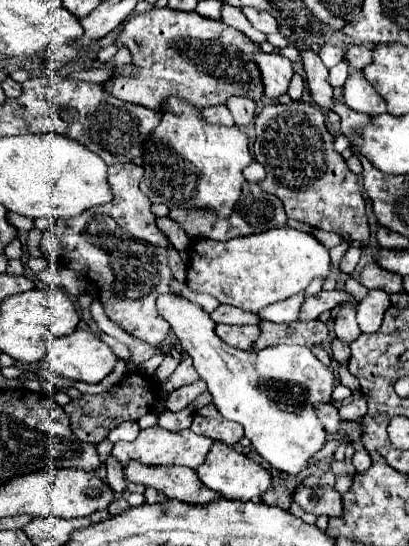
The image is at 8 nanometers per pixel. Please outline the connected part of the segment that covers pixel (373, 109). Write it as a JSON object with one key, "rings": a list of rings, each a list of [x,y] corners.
{"rings":[[[360,70],[352,72],[344,84],[344,102],[358,112],[364,112],[368,116],[384,114],[386,102],[382,96],[374,90],[374,86],[364,78]]]}

